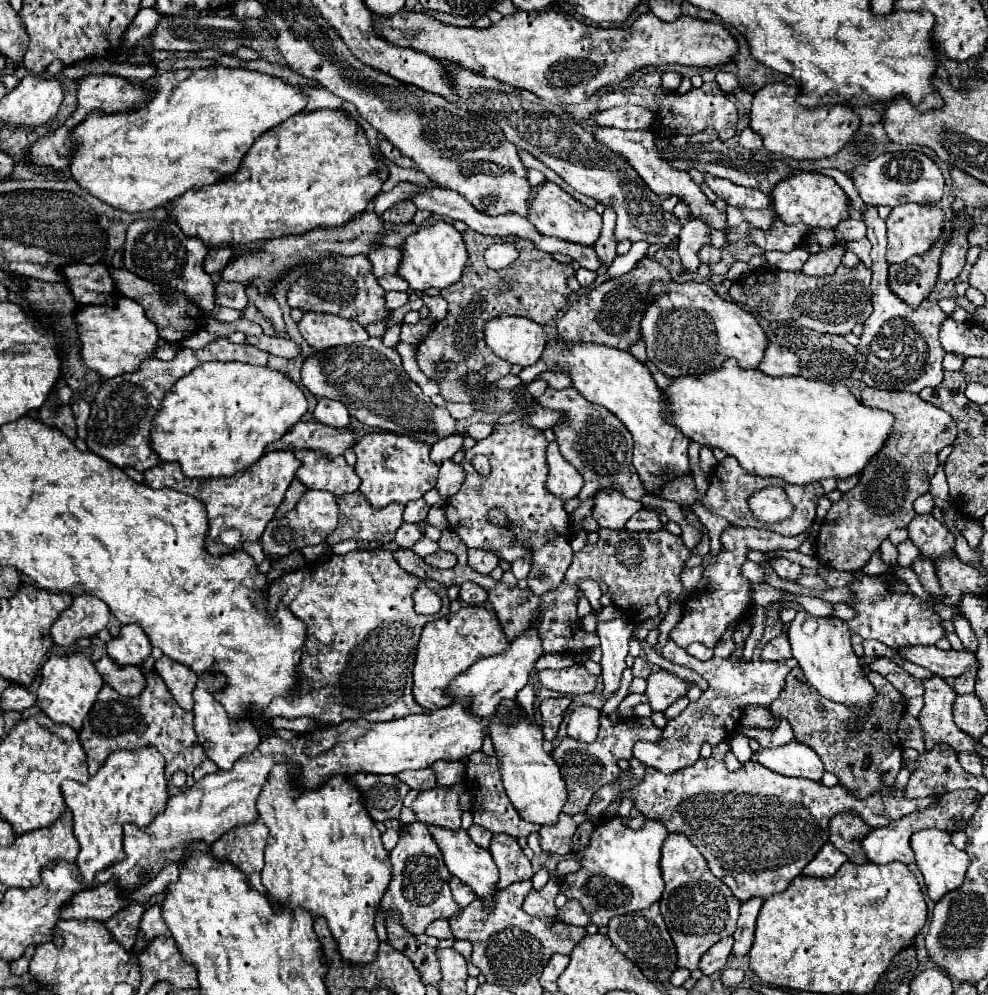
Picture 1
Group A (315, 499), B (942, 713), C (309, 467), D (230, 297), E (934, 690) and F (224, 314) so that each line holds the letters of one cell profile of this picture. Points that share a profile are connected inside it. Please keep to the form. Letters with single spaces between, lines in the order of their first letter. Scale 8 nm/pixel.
A
B E
C
D
F

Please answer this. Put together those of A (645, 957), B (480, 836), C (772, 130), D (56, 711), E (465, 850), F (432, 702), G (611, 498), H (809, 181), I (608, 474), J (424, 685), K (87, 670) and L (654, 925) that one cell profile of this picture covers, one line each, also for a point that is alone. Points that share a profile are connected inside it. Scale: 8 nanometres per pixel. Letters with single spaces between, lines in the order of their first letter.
A L
B
C
D K
E
F J
G
H
I

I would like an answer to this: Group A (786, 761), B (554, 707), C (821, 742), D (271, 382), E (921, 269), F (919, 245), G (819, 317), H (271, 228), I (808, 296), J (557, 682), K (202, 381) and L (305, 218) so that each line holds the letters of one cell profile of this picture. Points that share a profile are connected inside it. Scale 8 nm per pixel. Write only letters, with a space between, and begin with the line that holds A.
A
B
C
D K
E
F
G I
H L
J

